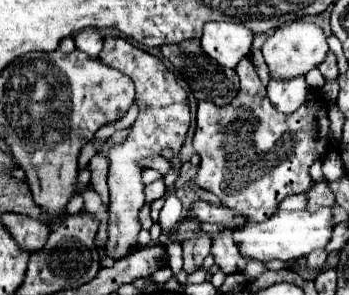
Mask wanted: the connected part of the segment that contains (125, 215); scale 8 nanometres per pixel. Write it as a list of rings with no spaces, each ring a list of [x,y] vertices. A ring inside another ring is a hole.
[[[106,37],[104,47],[98,59],[126,73],[136,87],[136,103],[140,107],[138,119],[130,129],[128,139],[122,145],[108,147],[106,143],[98,149],[100,153],[108,153],[110,171],[108,171],[108,187],[110,187],[110,205],[108,205],[108,243],[106,255],[114,261],[126,257],[134,247],[138,247],[138,233],[142,229],[140,209],[144,207],[144,183],[142,169],[138,161],[148,155],[162,153],[164,149],[180,151],[184,145],[188,127],[190,127],[190,107],[188,95],[176,81],[176,75],[162,63],[160,57],[150,55],[148,51],[138,49],[122,37]]]

